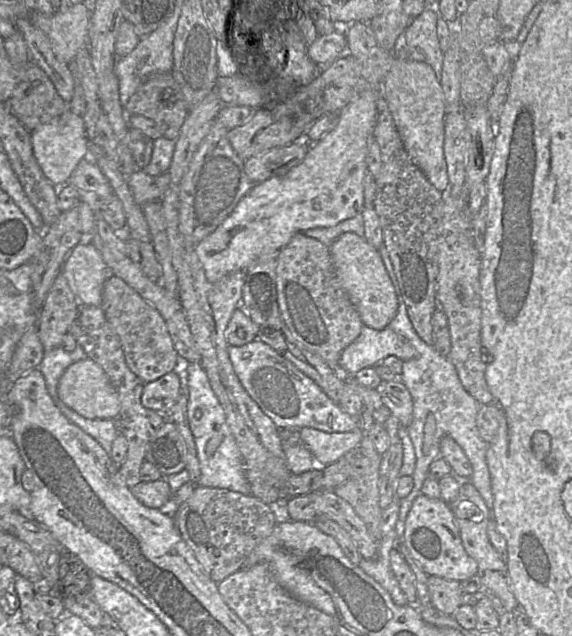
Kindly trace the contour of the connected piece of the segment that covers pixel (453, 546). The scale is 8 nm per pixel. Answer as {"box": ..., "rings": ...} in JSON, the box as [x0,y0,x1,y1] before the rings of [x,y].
{"box":[403,494,477,582],"rings":[[[423,494],[415,498],[404,522],[403,541],[412,559],[427,576],[462,582],[477,574],[477,563],[464,550],[450,507],[442,499],[428,498]]]}

